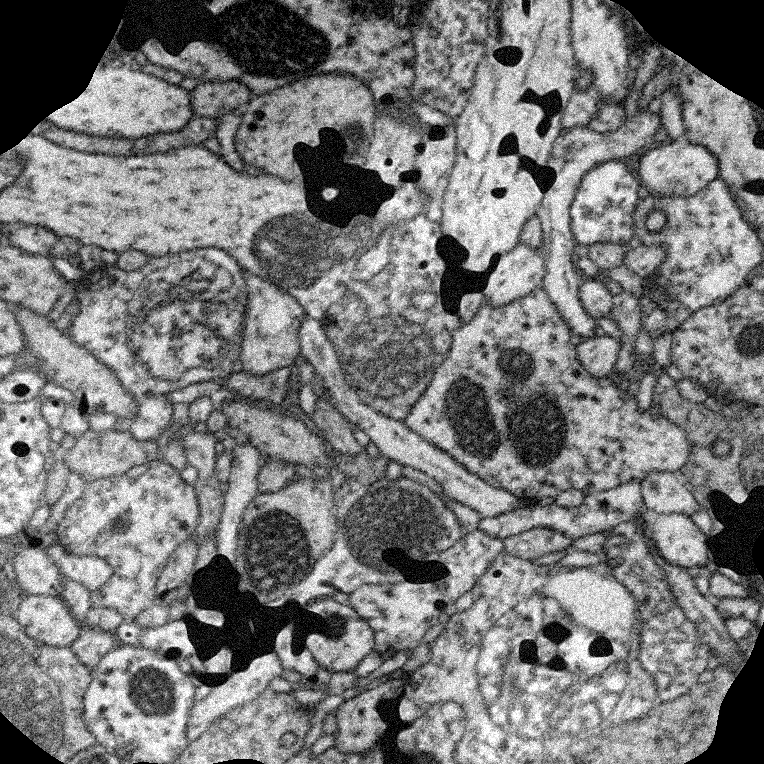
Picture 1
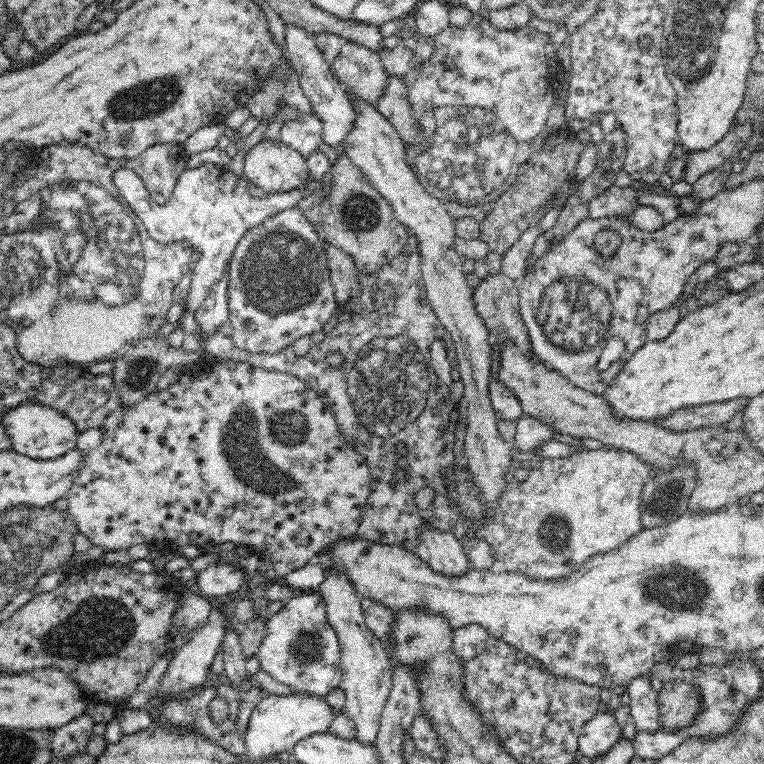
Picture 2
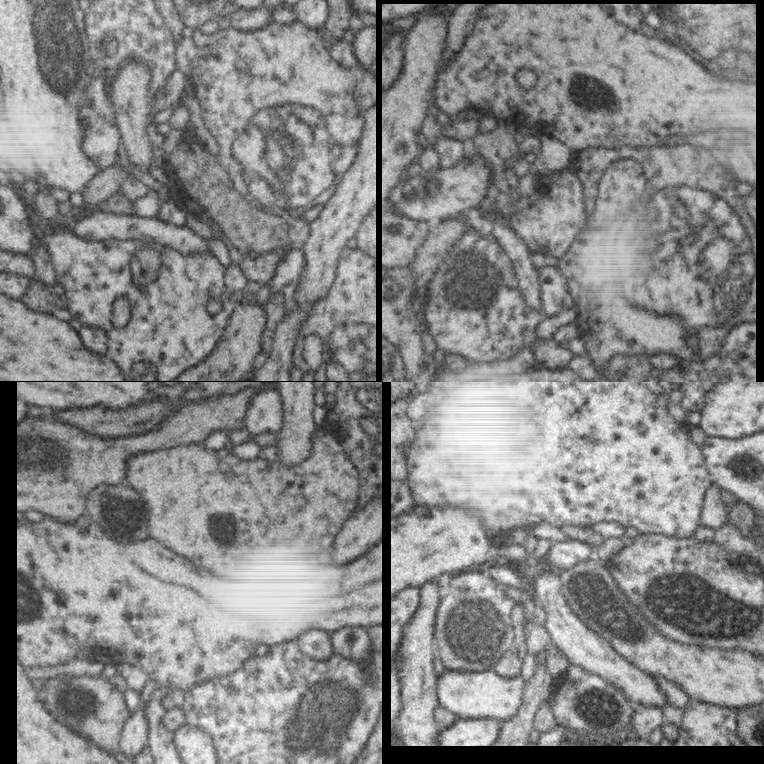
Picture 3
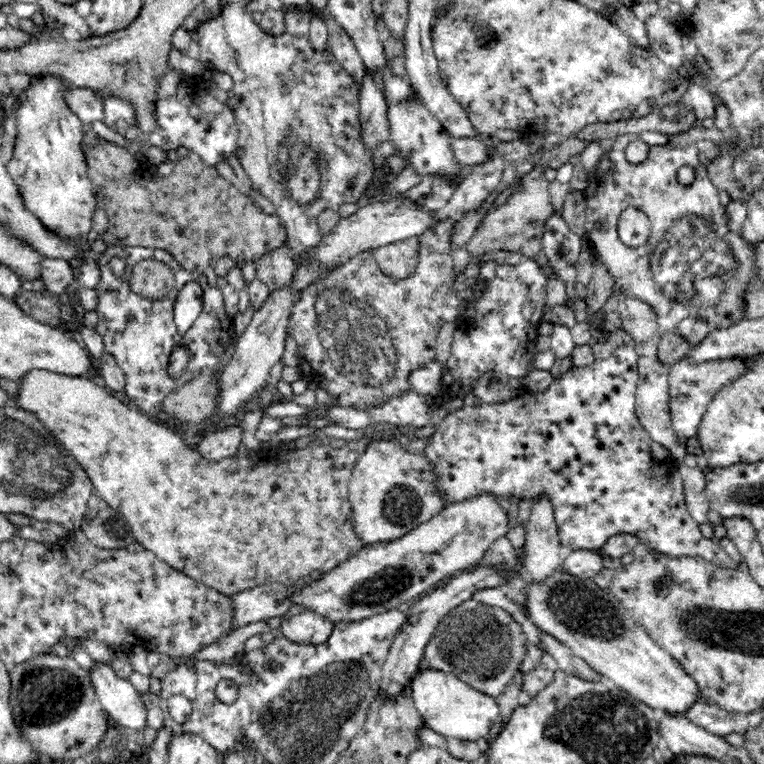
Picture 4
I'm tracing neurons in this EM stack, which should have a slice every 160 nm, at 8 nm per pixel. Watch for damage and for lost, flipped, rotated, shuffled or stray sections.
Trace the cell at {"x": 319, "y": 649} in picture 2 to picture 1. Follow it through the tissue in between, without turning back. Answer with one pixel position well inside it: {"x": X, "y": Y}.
{"x": 606, "y": 200}

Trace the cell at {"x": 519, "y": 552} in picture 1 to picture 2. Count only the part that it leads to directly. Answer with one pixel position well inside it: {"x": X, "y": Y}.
{"x": 137, "y": 372}

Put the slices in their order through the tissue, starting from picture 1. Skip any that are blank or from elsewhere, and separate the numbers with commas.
1, 2, 3, 4

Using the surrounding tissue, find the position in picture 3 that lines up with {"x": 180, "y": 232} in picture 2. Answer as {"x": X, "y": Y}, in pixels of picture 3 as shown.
{"x": 571, "y": 233}

